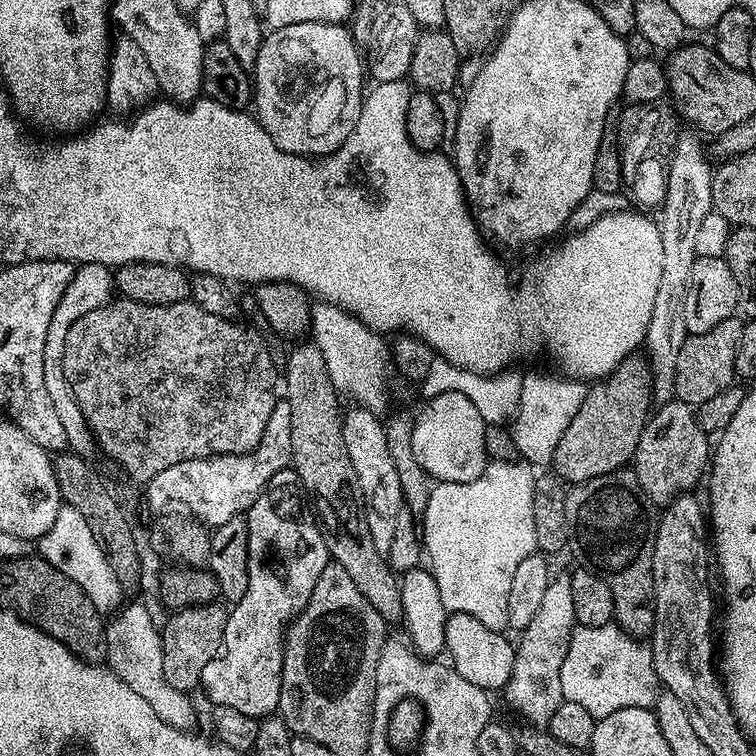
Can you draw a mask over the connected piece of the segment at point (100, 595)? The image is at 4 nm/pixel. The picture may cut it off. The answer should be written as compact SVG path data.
M61 503L58 518L54 518L54 526L50 526L50 530L46 530L46 534L38 541L38 554L50 562L50 566L62 570L66 578L78 582L86 598L94 602L101 614L115 613L125 603L126 589L118 582L118 578L114 578L114 570L110 570L110 562L106 562L106 554L102 546L98 546L86 518L82 518L82 514L78 514L72 504Z

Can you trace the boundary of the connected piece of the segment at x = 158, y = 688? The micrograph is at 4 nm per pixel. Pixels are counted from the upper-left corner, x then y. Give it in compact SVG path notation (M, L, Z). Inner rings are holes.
M130 604L121 607L107 621L107 667L116 673L119 680L126 681L130 690L134 690L134 694L140 695L145 702L150 702L154 714L158 714L162 722L181 730L191 729L193 727L191 724L196 720L196 708L191 700L193 697L187 692L174 690L174 686L166 682L162 670L161 629L152 621L151 614L142 605Z

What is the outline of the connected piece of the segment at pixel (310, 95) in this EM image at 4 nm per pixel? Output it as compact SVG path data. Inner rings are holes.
M298 22L294 26L282 26L281 28L271 29L265 35L262 46L258 50L258 58L254 69L254 115L266 130L266 134L270 134L270 138L274 138L274 146L278 146L290 154L315 158L317 156L329 156L334 150L338 150L338 146L342 146L342 142L346 142L350 130L354 130L354 122L358 122L360 107L366 95L366 83L364 84L364 80L366 81L366 68L362 63L361 49L359 52L356 47L358 47L357 41L344 24Z

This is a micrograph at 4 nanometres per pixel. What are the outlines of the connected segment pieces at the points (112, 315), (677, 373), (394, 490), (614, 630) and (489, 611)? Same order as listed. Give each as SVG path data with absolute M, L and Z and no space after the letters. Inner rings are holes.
M123 298L98 306L98 310L90 310L90 314L82 314L70 326L66 334L66 382L70 382L70 390L74 390L74 398L78 406L82 406L82 414L90 426L95 443L129 476L132 480L147 482L155 480L158 473L167 470L183 460L194 458L212 458L214 456L241 456L253 452L262 438L262 430L266 430L266 422L270 422L270 414L278 402L278 368L272 365L273 353L269 352L264 339L256 333L256 329L245 326L236 320L227 320L218 314L209 314L202 306L192 303L191 299L183 300L170 306L150 306L142 302L134 302Z
M733 314L726 322L718 322L714 330L706 330L706 334L688 336L682 342L682 350L678 353L678 366L674 370L675 399L693 406L706 402L706 398L714 398L714 394L722 394L733 387L737 379L736 351L742 338L745 321Z
M352 406L349 412L347 409L343 413L342 419L342 438L346 442L346 450L354 466L355 485L364 505L366 522L370 526L370 538L374 538L376 549L386 554L390 550L390 538L394 538L398 514L405 507L402 486L398 482L398 470L394 470L390 446L386 446L386 432L381 417L368 408Z
M619 625L583 628L572 634L563 662L562 692L565 700L577 702L589 710L593 719L604 718L620 708L651 709L659 688L651 647L624 632Z
M494 460L484 467L483 474L474 482L433 483L428 505L422 514L422 520L424 520L424 526L422 522L422 548L426 553L426 560L427 558L429 560L427 563L430 565L431 574L438 582L438 594L442 594L442 606L450 614L465 612L474 618L478 618L478 622L482 622L482 626L490 626L497 630L504 630L509 627L508 599L510 598L510 581L514 579L514 570L518 567L518 562L522 562L522 558L526 558L531 552L537 551L536 535L534 534L535 481L536 476L533 469L527 463L517 462L516 460Z

